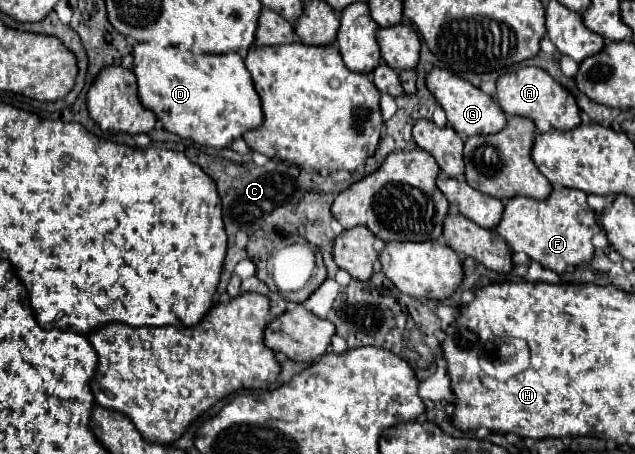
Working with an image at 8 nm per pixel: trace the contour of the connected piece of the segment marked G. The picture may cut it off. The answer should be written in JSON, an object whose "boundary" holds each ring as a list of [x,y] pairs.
{"boundary":[[[434,67],[428,75],[426,75],[426,87],[428,91],[436,97],[436,101],[440,103],[440,107],[446,113],[448,123],[454,127],[454,131],[460,137],[470,137],[470,135],[488,135],[488,133],[498,133],[500,129],[504,129],[506,125],[506,115],[502,113],[502,109],[496,105],[494,97],[486,95],[484,91],[480,91],[478,87],[474,87],[472,83],[468,83],[466,79],[460,79],[456,75],[452,75],[446,69],[438,69]]]}

